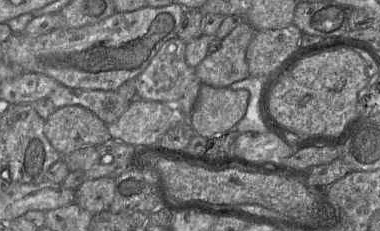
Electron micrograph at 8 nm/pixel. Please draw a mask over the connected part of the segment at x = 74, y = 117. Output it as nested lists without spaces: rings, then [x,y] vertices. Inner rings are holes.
[[[78,105],[56,109],[45,121],[44,133],[62,156],[110,139],[107,124],[92,111]]]

